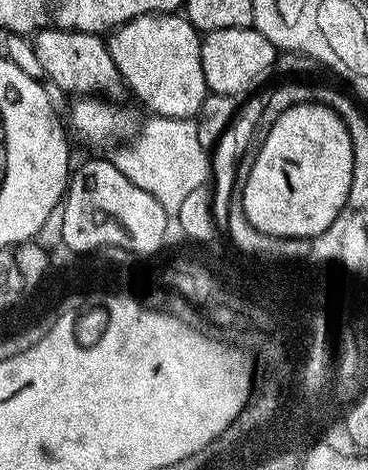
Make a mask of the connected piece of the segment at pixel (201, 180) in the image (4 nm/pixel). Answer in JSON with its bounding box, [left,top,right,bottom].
[109,115,209,214]

